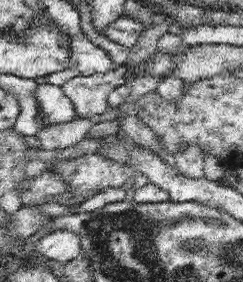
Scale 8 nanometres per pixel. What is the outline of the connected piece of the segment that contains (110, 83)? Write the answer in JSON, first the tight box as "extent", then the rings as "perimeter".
{"extent":[63,62,128,118],"perimeter":[[[122,62],[116,68],[108,68],[106,73],[76,76],[63,84],[66,96],[72,100],[80,117],[94,118],[106,111],[109,92],[128,80],[128,66],[128,62]]]}

